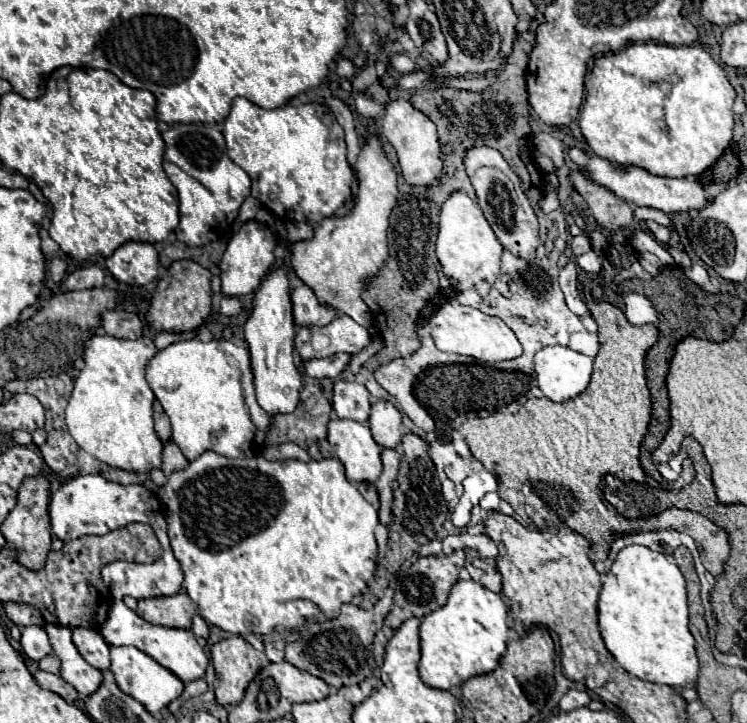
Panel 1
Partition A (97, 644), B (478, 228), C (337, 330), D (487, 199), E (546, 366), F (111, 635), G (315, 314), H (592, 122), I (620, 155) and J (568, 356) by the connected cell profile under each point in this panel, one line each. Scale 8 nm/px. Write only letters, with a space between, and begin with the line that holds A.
A
B
C
D
E J
F
G
H I

